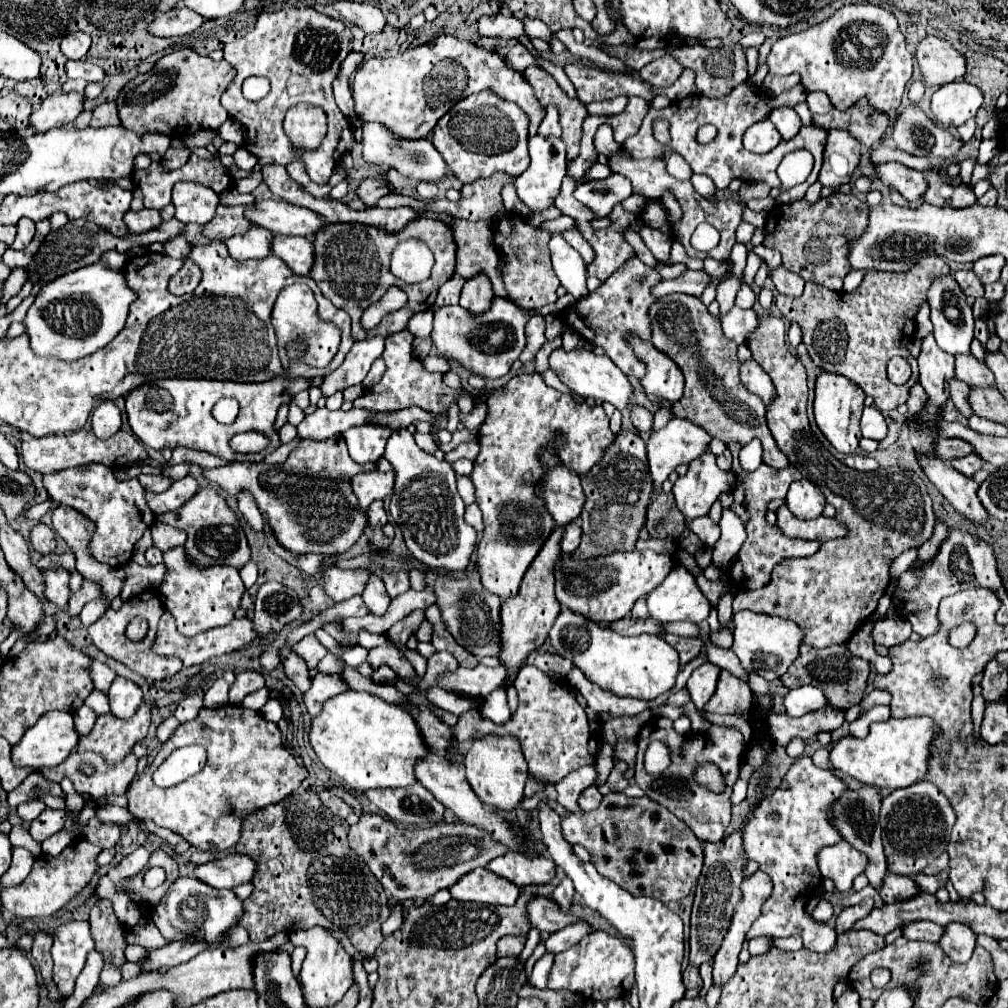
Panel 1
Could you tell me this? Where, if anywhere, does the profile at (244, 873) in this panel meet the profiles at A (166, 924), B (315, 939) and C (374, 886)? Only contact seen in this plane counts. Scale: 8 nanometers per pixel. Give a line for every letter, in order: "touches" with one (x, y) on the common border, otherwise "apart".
A: touches (210, 886)
B: apart
C: touches (250, 858)

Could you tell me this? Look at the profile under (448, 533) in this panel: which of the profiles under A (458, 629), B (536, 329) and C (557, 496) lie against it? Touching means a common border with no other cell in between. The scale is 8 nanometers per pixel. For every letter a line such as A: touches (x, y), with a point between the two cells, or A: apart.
A: touches (418, 561)
B: apart
C: apart

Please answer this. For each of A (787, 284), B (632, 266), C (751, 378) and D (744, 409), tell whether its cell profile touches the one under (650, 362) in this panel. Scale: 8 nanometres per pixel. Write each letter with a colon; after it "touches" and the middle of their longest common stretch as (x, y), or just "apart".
A: apart
B: touches (633, 350)
C: apart
D: touches (676, 364)

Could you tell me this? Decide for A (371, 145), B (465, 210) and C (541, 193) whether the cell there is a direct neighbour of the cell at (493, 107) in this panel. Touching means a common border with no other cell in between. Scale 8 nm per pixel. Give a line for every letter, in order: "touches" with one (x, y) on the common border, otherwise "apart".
A: touches (438, 152)
B: touches (490, 176)
C: touches (529, 157)

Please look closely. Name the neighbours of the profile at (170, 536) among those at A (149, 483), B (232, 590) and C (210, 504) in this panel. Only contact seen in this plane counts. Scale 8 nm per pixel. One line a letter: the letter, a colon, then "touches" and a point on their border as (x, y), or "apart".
A: apart
B: touches (174, 547)
C: touches (175, 527)

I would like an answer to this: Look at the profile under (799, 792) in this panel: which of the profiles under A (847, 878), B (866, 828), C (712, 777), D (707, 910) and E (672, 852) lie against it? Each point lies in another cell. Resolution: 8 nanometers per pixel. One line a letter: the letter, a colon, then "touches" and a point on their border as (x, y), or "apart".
A: touches (817, 854)
B: touches (832, 814)
C: apart
D: touches (742, 846)
E: apart

